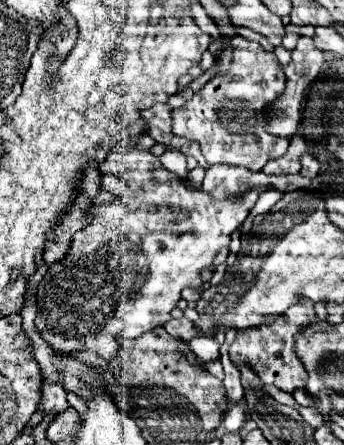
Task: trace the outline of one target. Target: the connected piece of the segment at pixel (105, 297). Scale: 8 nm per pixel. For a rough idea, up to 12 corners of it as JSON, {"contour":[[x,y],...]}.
{"contour":[[128,150],[38,284],[36,330],[110,362],[170,320],[264,188],[214,198]]}

